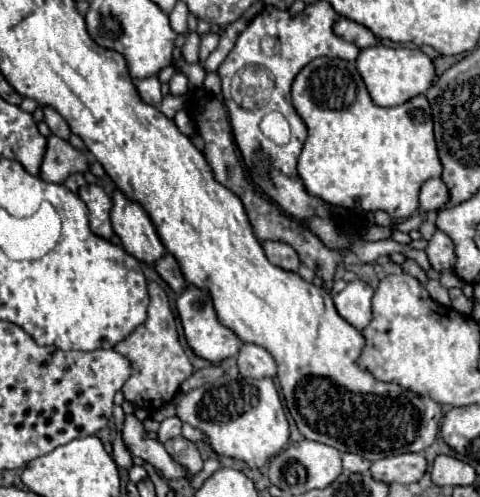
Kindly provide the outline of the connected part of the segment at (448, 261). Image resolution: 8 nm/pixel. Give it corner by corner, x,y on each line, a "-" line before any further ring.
436,231
432,235
432,239
428,241
428,247
426,247
426,255
428,255
430,265
436,271
452,271
454,269
454,243
446,233

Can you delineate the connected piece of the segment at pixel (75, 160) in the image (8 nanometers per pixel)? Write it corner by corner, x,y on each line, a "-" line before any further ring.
50,135
46,153
40,165
40,179
50,183
64,183
72,173
86,173
90,169
90,155
72,147
68,141

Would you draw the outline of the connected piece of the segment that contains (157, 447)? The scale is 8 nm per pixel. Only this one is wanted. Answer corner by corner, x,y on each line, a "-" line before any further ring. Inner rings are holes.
126,415
124,429
122,429
122,439
124,439
124,443
126,443
126,447
132,455
148,461
152,467
162,471
164,479
176,481
176,479
186,479
188,477
188,469
184,465
180,465
178,461
174,461
168,455
168,451
164,449
162,443
158,443
156,439
146,437
146,429
144,429
142,421
136,419
134,415

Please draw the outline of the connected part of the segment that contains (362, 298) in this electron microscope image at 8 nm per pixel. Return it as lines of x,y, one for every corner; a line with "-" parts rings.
360,279
350,281
338,295
334,295
334,305
338,315
346,319
352,327
364,329
372,319
372,311
370,311
372,295
374,289
368,283

